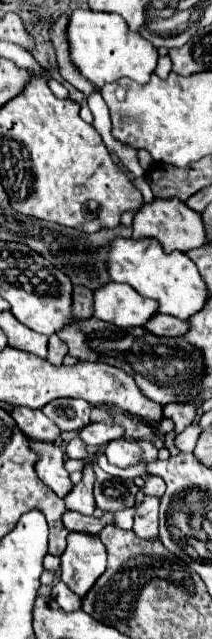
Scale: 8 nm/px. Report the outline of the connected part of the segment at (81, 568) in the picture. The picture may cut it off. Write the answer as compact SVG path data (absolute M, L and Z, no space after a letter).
M69 532L67 548L61 554L61 580L81 598L105 572L107 550L99 536Z

